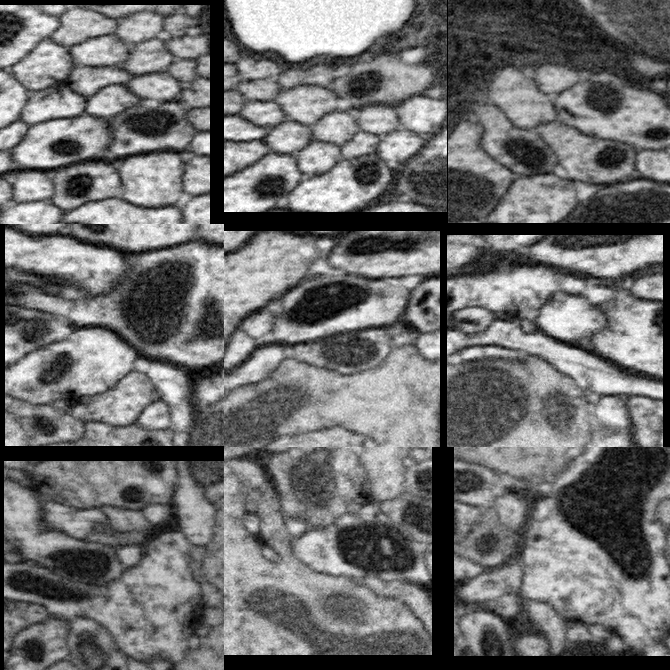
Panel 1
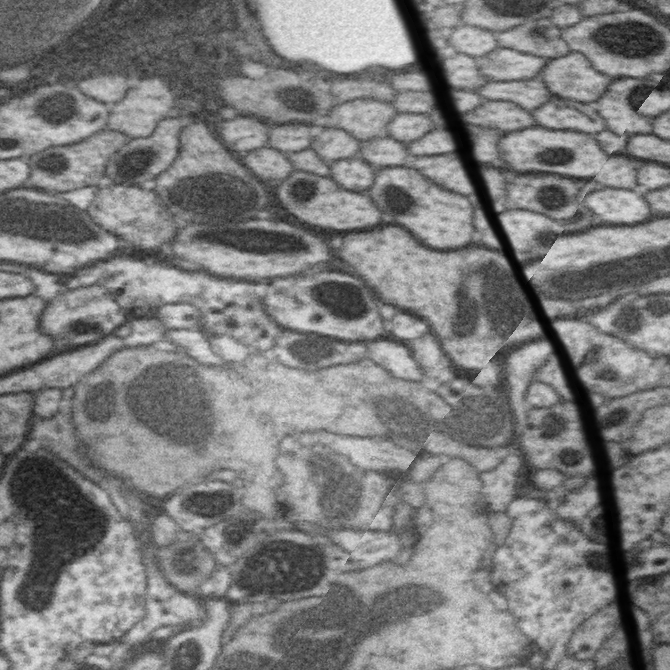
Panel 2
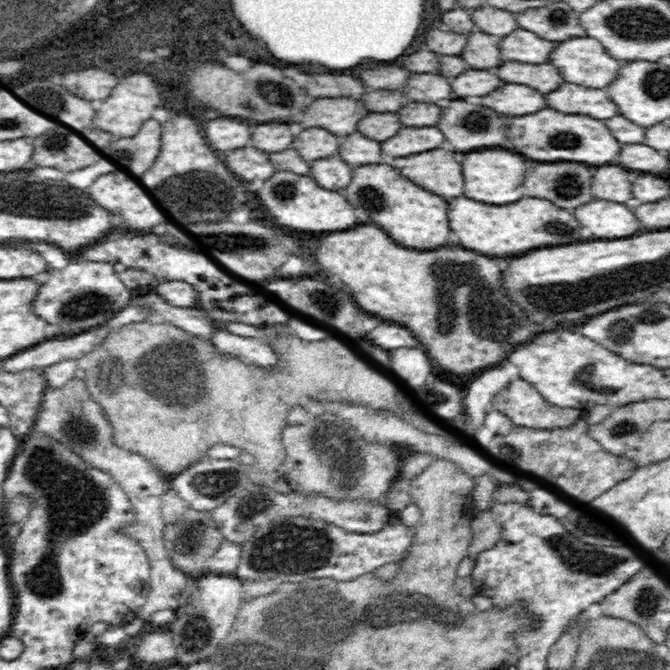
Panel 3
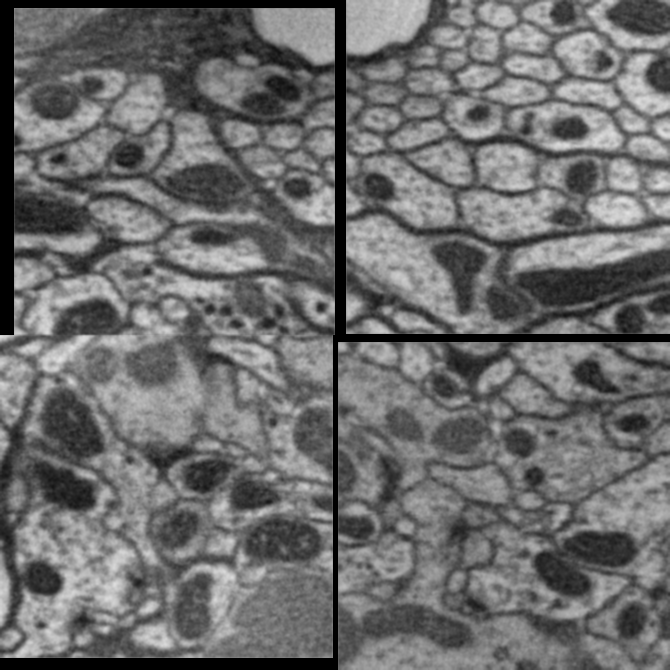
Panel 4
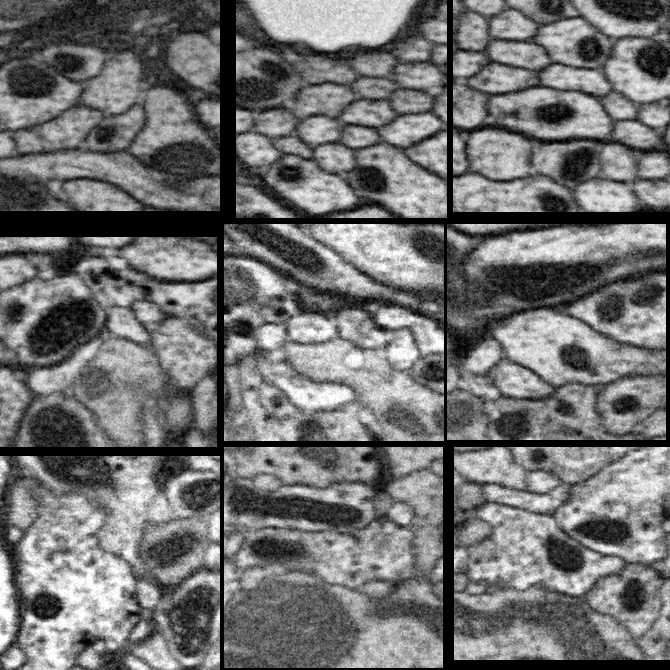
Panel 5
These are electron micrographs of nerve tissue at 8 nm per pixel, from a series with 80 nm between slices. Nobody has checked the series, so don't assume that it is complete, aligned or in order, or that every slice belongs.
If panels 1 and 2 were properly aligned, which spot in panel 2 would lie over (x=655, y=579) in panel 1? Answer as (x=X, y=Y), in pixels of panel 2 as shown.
(x=17, y=605)

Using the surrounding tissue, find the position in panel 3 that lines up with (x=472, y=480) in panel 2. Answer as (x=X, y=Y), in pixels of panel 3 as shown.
(x=459, y=483)

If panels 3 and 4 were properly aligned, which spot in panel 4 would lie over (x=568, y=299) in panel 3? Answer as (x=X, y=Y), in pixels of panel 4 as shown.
(x=584, y=290)

